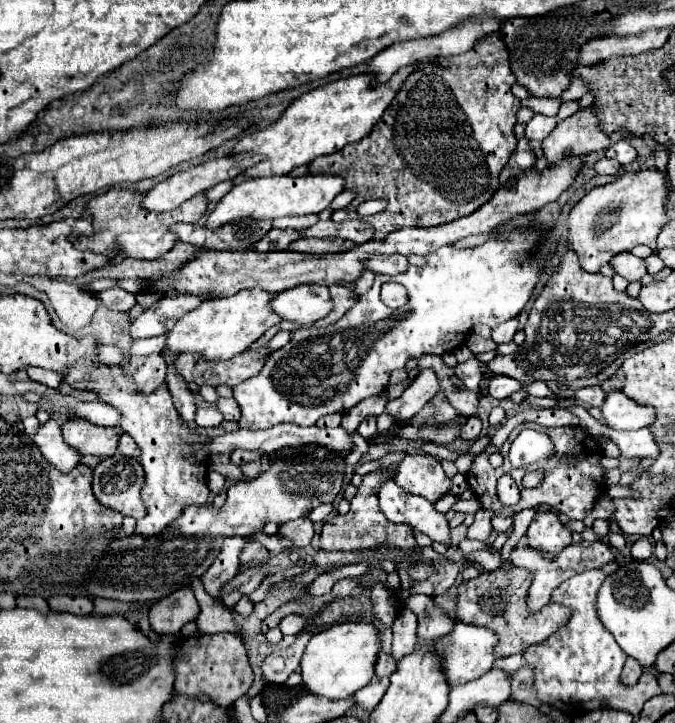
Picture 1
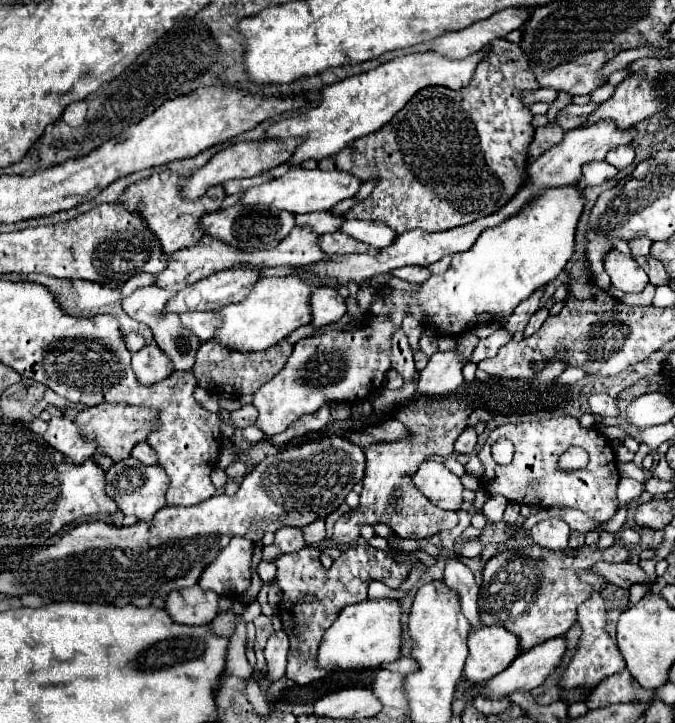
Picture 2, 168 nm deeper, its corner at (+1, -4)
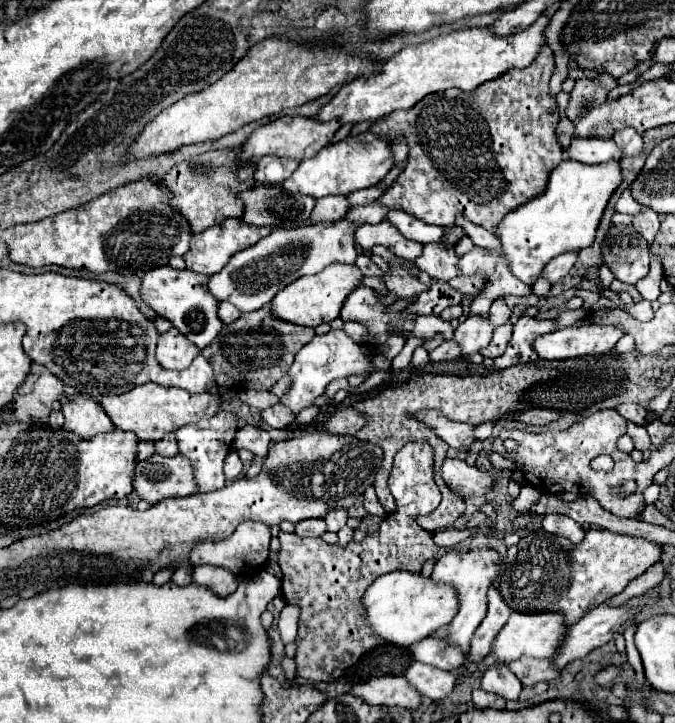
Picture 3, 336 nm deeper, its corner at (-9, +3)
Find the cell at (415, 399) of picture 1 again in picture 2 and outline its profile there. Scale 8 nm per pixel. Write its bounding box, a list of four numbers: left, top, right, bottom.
[416,351,464,397]

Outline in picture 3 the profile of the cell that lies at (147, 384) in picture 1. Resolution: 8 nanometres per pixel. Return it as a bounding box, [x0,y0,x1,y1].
[156,328,200,370]

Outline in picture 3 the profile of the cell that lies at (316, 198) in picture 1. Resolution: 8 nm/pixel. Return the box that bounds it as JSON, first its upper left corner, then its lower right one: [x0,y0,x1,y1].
[282,130,394,198]

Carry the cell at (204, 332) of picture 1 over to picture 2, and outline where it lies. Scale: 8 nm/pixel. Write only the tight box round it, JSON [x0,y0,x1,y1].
[214,277,314,353]

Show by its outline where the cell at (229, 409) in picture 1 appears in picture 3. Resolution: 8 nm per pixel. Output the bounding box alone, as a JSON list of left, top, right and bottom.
[262,404,296,428]

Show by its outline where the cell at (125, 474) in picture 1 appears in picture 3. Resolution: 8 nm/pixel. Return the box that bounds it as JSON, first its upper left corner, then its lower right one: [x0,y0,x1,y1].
[134,454,198,504]

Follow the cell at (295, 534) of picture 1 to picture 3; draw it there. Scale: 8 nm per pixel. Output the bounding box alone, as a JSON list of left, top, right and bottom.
[324,508,348,532]

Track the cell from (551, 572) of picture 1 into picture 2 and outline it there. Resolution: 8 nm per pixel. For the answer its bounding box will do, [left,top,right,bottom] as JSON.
[592,561,646,589]

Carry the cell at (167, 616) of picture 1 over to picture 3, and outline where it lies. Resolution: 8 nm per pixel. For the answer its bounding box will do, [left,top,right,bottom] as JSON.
[192,564,240,596]

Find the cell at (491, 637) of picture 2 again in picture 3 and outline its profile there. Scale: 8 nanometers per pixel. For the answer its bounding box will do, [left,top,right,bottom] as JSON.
[490,612,568,664]

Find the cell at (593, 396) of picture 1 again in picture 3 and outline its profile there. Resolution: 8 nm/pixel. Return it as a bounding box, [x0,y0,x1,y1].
[618,404,648,426]

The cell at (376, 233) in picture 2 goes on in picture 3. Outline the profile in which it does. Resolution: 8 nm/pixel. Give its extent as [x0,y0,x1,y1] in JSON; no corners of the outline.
[388,210,444,244]

